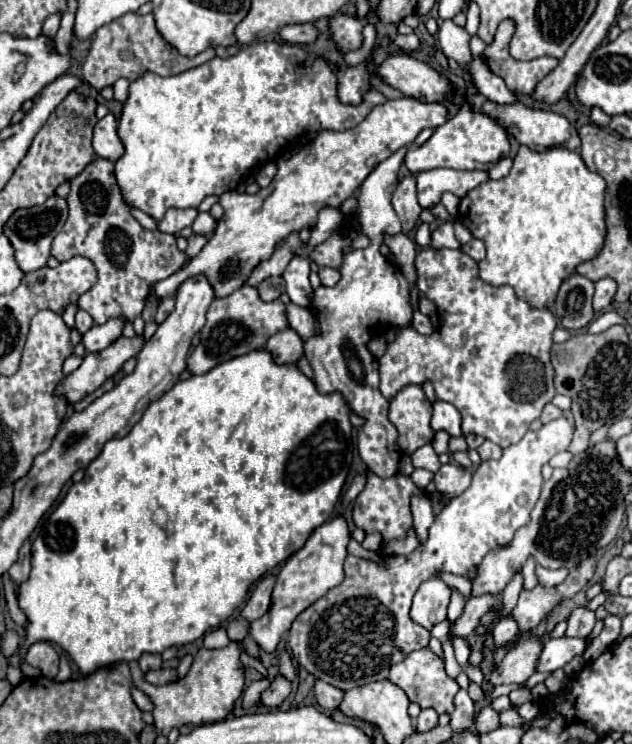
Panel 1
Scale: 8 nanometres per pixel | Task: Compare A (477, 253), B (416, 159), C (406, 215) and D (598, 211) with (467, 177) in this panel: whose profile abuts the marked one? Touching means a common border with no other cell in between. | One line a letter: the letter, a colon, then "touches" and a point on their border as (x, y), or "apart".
A: apart
B: touches (448, 168)
C: touches (417, 193)
D: touches (473, 188)

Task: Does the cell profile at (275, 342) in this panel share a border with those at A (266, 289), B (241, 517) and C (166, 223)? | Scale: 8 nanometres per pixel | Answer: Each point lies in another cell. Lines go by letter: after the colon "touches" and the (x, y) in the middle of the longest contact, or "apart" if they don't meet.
A: apart
B: touches (275, 360)
C: apart

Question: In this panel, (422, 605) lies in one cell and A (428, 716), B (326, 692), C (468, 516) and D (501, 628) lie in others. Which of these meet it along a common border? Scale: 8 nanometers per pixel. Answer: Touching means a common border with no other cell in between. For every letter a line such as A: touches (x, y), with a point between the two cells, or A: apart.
A: apart
B: apart
C: touches (411, 605)
D: apart

